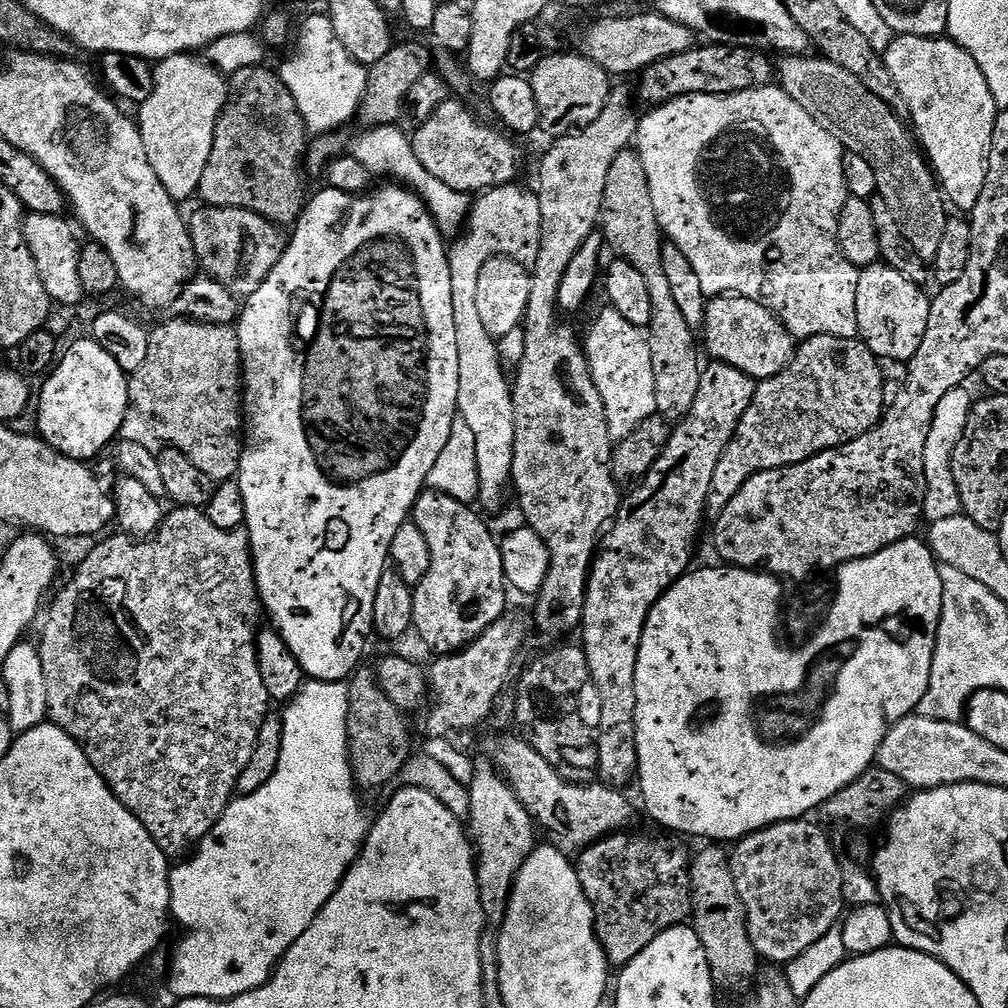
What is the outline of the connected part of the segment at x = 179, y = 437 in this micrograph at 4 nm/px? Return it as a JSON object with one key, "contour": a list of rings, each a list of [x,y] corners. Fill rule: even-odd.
{"contour":[[[175,318],[176,320],[168,320],[165,324],[160,324],[155,329],[149,331],[150,338],[150,354],[146,356],[146,362],[142,366],[142,370],[131,373],[128,382],[128,398],[131,407],[135,411],[140,412],[150,421],[154,430],[159,434],[161,441],[169,448],[177,448],[182,450],[182,454],[186,454],[186,458],[190,458],[190,462],[194,462],[194,466],[198,466],[198,470],[202,470],[202,474],[210,474],[210,478],[217,482],[223,482],[233,479],[240,470],[240,457],[242,452],[242,429],[245,427],[246,420],[242,415],[242,361],[240,358],[240,333],[235,327],[227,324],[202,324],[198,320],[190,320],[187,318]]]}

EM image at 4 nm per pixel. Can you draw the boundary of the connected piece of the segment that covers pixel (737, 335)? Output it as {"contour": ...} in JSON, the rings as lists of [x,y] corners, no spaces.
{"contour":[[[721,294],[709,299],[702,329],[702,348],[712,355],[713,361],[734,366],[734,370],[742,370],[742,374],[759,382],[782,374],[796,356],[797,347],[797,341],[769,308],[763,308],[745,296]]]}

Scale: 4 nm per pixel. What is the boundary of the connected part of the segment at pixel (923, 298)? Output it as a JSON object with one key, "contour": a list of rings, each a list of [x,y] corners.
{"contour":[[[877,262],[868,268],[860,269],[858,298],[856,299],[858,336],[881,361],[907,362],[914,358],[914,354],[918,354],[918,346],[922,346],[922,338],[926,338],[926,322],[930,322],[930,306],[932,305],[929,293],[926,294],[924,291],[921,285],[902,278],[902,274],[898,274],[898,270],[894,270],[889,264]]]}

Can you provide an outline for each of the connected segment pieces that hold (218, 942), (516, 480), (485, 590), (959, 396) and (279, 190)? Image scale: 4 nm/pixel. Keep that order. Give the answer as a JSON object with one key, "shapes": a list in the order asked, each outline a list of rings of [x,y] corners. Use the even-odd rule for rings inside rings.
{"shapes":[[[[309,679],[300,687],[300,693],[287,705],[282,712],[284,725],[282,726],[282,750],[278,758],[278,766],[274,770],[274,778],[249,796],[233,799],[224,812],[223,818],[214,825],[203,840],[195,845],[194,851],[187,857],[185,864],[180,864],[168,873],[169,902],[171,919],[177,920],[188,931],[188,937],[181,942],[170,956],[170,967],[167,969],[168,988],[173,992],[173,997],[189,1000],[190,998],[206,998],[207,1000],[233,1000],[235,996],[246,994],[250,990],[260,988],[266,983],[276,970],[280,959],[288,953],[290,946],[306,934],[314,918],[326,906],[329,898],[336,893],[338,886],[348,867],[352,865],[368,836],[370,815],[360,805],[361,793],[352,778],[352,764],[348,761],[348,686],[344,682],[330,680]]],[[[620,86],[613,87],[612,93],[608,95],[608,104],[602,110],[602,114],[598,114],[598,118],[594,118],[594,122],[590,122],[584,128],[581,128],[567,136],[562,136],[551,141],[552,149],[544,156],[544,161],[540,164],[540,188],[538,187],[538,195],[540,198],[540,249],[535,252],[534,260],[536,265],[531,265],[530,275],[530,302],[528,309],[524,315],[524,353],[520,356],[520,369],[516,372],[516,384],[511,385],[512,401],[514,402],[514,462],[512,463],[512,483],[514,496],[520,499],[520,508],[524,511],[523,523],[534,530],[534,534],[538,534],[538,538],[542,538],[544,549],[548,552],[548,573],[542,582],[540,591],[535,597],[536,603],[536,624],[534,620],[534,628],[541,632],[544,636],[564,636],[567,632],[575,633],[580,626],[580,620],[584,617],[584,599],[586,598],[586,586],[588,585],[588,575],[592,569],[592,561],[595,560],[600,541],[613,520],[616,519],[616,512],[620,508],[622,499],[621,489],[616,487],[614,478],[612,477],[612,449],[614,441],[608,433],[608,419],[606,418],[606,410],[602,402],[602,394],[598,394],[598,386],[592,377],[592,371],[588,365],[588,357],[585,349],[576,345],[576,336],[563,324],[560,311],[560,303],[558,302],[558,286],[562,286],[562,277],[566,275],[566,266],[570,266],[570,258],[574,258],[574,254],[578,254],[579,247],[582,242],[586,242],[586,238],[592,232],[597,231],[600,223],[600,215],[602,214],[602,198],[606,194],[606,177],[610,174],[610,165],[613,164],[614,158],[618,158],[618,154],[622,154],[635,141],[636,130],[638,127],[638,115],[632,109],[632,100],[634,104],[634,96]]],[[[431,490],[421,492],[412,507],[411,523],[426,534],[430,546],[430,570],[426,570],[426,578],[415,585],[412,593],[412,627],[437,657],[460,652],[473,644],[507,609],[504,607],[510,592],[504,578],[500,540],[492,537],[483,518],[475,507],[450,498],[450,494]]],[[[967,387],[952,388],[938,402],[936,413],[930,426],[930,438],[926,438],[926,454],[924,455],[924,477],[926,478],[926,490],[924,492],[923,519],[928,524],[942,522],[942,518],[954,518],[961,515],[960,499],[958,498],[958,486],[954,486],[954,470],[952,459],[954,458],[954,446],[962,442],[964,431],[968,428],[968,419],[972,413],[973,397],[968,397]]],[[[268,66],[238,70],[238,74],[230,77],[228,101],[224,103],[224,113],[216,124],[214,146],[206,170],[202,170],[199,199],[204,199],[201,201],[210,208],[245,208],[274,225],[295,225],[306,207],[304,176],[309,143],[310,133],[298,102],[294,102],[294,94],[290,94],[279,75],[273,69],[271,72]]]]}

